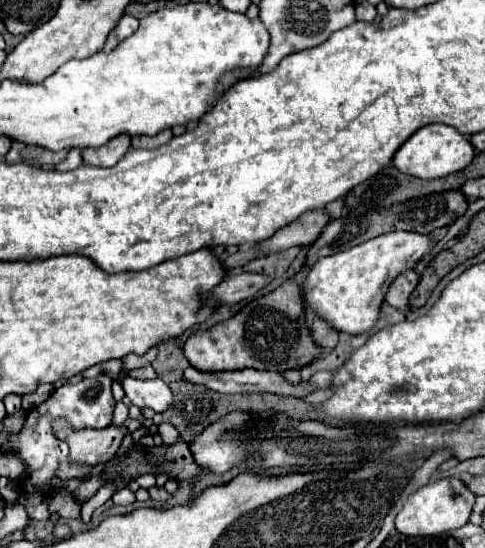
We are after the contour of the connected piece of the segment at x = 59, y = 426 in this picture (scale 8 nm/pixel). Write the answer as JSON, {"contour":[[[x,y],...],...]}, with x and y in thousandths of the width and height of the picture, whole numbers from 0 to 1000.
{"contour":[[[118,765],[109,774],[115,797],[124,790],[142,814],[142,845],[146,849],[200,849],[221,845],[237,834],[249,801],[258,790],[274,790],[287,783],[287,768],[262,765],[254,779],[216,779],[216,783],[167,783],[155,786],[132,765]]]}

